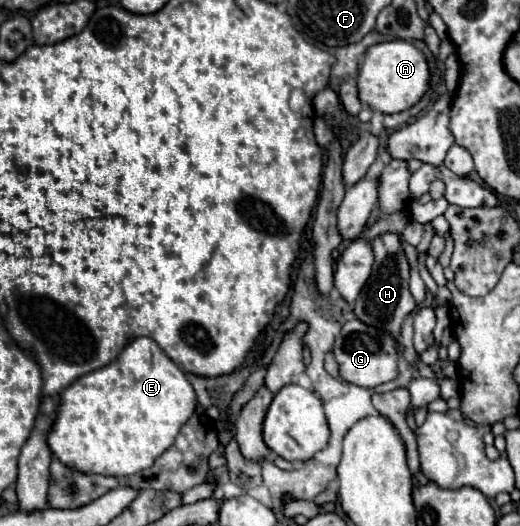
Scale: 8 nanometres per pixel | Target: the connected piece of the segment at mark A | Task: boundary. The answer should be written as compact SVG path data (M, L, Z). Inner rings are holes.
M390 40L368 48L358 72L358 96L372 110L396 114L412 108L430 88L430 66L426 56L406 40Z

